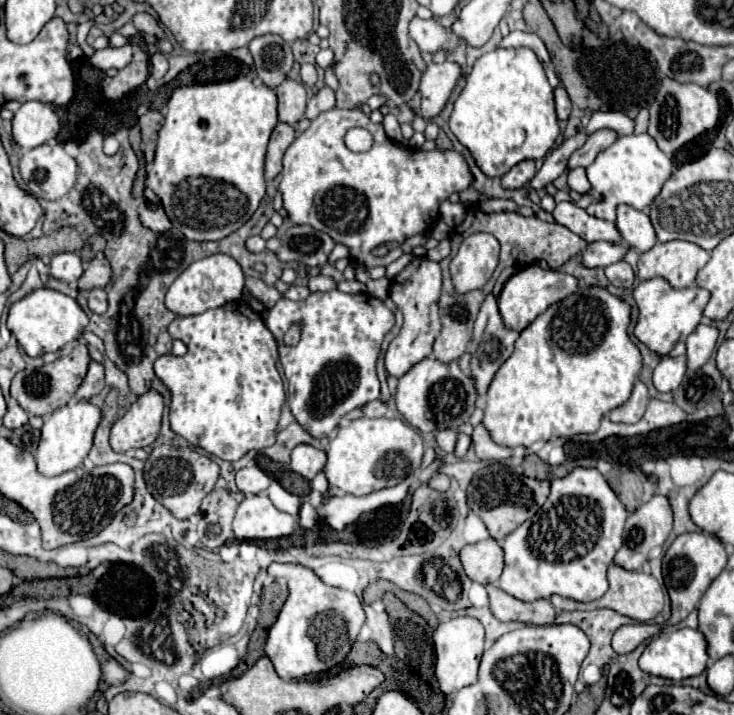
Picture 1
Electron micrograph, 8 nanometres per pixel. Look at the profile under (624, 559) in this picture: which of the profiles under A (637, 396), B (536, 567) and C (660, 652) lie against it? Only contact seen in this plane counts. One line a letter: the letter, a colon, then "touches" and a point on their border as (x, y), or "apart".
A: apart
B: touches (622, 537)
C: apart

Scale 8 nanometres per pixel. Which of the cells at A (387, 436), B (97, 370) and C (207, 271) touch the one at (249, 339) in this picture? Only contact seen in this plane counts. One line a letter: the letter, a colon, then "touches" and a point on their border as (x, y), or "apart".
A: apart
B: apart
C: touches (209, 308)

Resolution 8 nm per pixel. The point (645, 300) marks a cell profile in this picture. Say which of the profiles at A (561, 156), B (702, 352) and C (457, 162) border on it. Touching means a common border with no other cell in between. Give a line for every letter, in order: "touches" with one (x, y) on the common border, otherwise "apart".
A: apart
B: touches (694, 330)
C: apart

